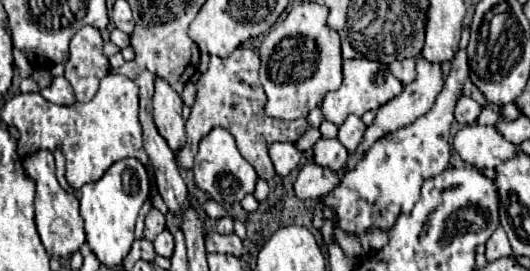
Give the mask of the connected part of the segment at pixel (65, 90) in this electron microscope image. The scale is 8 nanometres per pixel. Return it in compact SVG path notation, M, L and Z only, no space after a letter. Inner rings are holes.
M58 76L58 78L52 78L52 84L42 88L40 94L52 102L52 104L58 104L58 106L68 106L74 100L74 92L72 92L72 86L68 84L68 80L64 76Z

